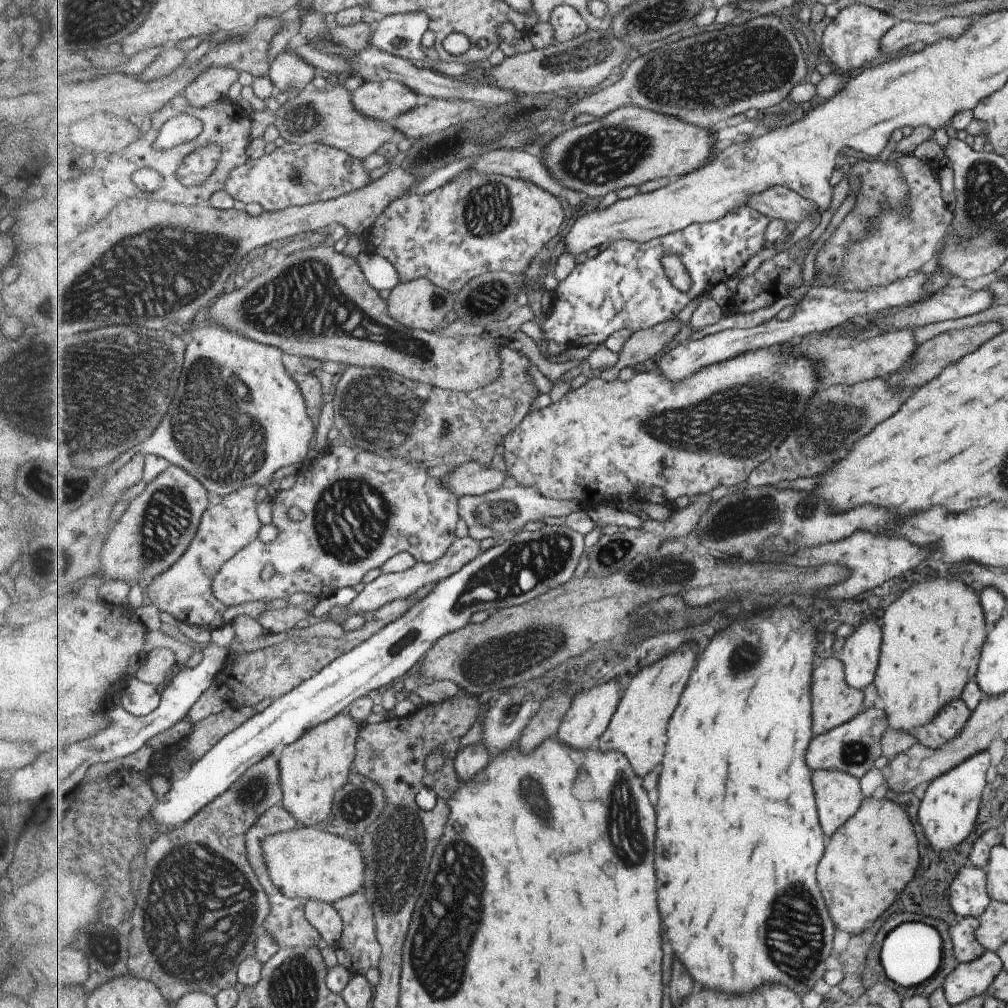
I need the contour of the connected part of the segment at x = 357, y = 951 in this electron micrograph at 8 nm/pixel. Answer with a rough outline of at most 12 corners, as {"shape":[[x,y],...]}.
{"shape":[[363,890],[332,905],[344,920],[337,962],[377,968],[382,946]]}

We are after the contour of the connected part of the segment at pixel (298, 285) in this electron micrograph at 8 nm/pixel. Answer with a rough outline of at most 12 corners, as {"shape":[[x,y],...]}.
{"shape":[[300,249],[211,318],[286,354],[473,392],[504,339],[401,326],[356,258]]}

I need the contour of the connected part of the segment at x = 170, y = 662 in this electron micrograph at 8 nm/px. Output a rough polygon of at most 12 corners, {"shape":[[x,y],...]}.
{"shape":[[155,648],[141,662],[135,678],[161,684],[179,668],[177,656]]}

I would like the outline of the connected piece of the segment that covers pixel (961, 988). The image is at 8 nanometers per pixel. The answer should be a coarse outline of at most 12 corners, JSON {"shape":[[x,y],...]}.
{"shape":[[984,951],[957,964],[943,982],[952,1007],[986,990],[1002,968]]}

